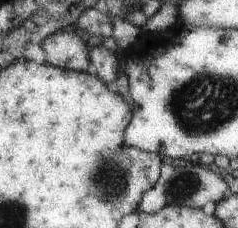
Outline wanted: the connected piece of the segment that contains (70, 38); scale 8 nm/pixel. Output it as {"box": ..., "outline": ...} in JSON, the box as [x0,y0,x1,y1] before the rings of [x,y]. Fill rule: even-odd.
{"box":[41,29,90,72],"outline":[[[73,29],[49,34],[41,40],[41,46],[46,52],[46,63],[61,69],[87,72],[90,64],[88,46]]]}

